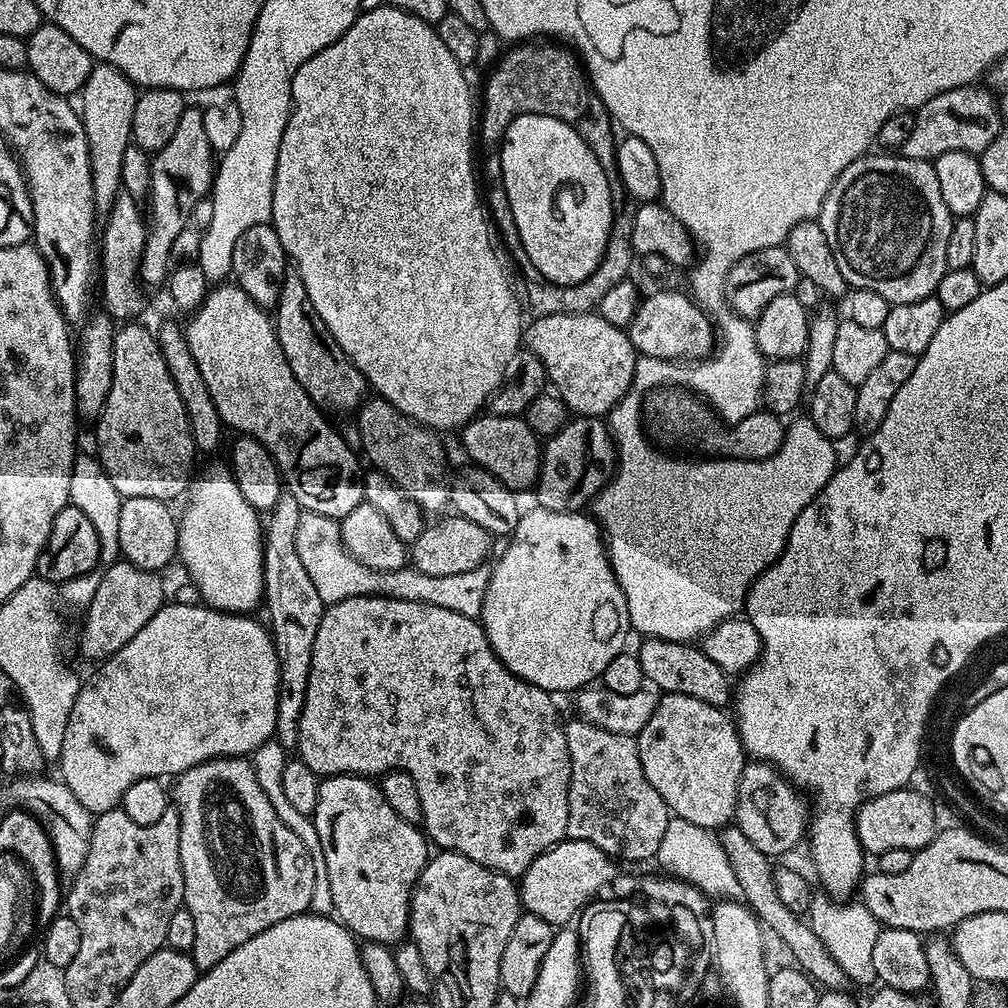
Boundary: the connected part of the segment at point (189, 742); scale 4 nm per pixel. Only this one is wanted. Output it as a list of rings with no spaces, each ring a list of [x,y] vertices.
[[[175,602],[165,603],[164,607],[122,646],[113,656],[108,657],[99,665],[100,668],[89,680],[85,679],[80,686],[80,693],[74,702],[74,710],[70,710],[70,722],[66,722],[66,738],[62,738],[62,754],[58,761],[59,779],[72,791],[74,798],[86,806],[86,810],[99,814],[117,807],[123,801],[126,790],[139,780],[154,780],[157,778],[175,778],[180,773],[190,770],[207,760],[218,756],[247,757],[266,741],[273,739],[278,718],[278,688],[280,686],[280,671],[278,670],[278,654],[272,641],[271,631],[263,623],[260,624],[248,614],[239,612],[219,612],[203,603],[196,605],[180,605]]]

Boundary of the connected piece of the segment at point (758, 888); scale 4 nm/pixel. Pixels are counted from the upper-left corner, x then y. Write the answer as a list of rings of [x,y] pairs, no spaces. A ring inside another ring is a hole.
[[[735,826],[719,829],[718,837],[723,850],[729,856],[730,864],[733,866],[734,874],[741,883],[744,891],[742,900],[747,904],[756,917],[760,919],[761,925],[769,933],[772,932],[792,951],[792,956],[800,971],[805,972],[813,982],[824,990],[840,990],[845,987],[846,977],[841,966],[831,957],[830,951],[822,944],[818,935],[814,932],[808,922],[805,922],[782,898],[778,898],[778,886],[776,885],[776,874],[773,861],[742,830]]]

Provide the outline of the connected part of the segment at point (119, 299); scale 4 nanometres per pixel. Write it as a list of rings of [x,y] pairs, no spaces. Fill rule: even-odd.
[[[122,190],[115,196],[114,206],[105,215],[100,234],[100,283],[102,282],[103,309],[116,322],[137,319],[143,306],[139,271],[141,254],[145,250],[147,225],[142,222],[139,201],[128,191]]]

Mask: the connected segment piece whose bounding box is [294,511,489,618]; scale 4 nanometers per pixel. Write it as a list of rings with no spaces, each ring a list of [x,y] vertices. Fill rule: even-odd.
[[[301,511],[298,518],[298,534],[294,534],[294,546],[298,546],[298,558],[302,558],[302,566],[306,569],[306,574],[310,574],[310,578],[318,590],[318,598],[322,598],[325,606],[337,604],[351,596],[383,594],[394,600],[413,600],[414,602],[426,602],[430,606],[442,606],[442,610],[454,610],[454,614],[466,614],[473,618],[479,617],[482,610],[482,602],[488,585],[489,569],[487,567],[481,566],[474,570],[466,570],[466,574],[450,574],[446,578],[434,578],[430,574],[422,574],[411,566],[405,566],[393,572],[370,570],[366,566],[362,566],[362,562],[355,560],[346,550],[337,521],[322,514],[305,511]]]

